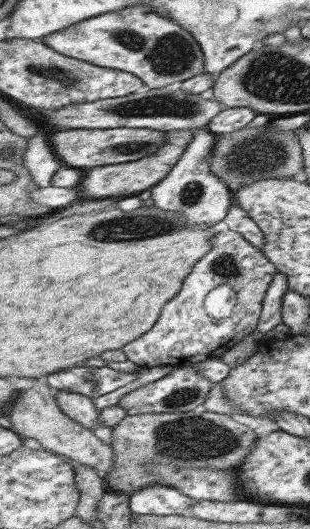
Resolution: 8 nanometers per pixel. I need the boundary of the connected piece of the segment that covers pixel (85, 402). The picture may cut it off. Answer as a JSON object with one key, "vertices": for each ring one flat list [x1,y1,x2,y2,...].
{"vertices":[[57,390,55,398,58,401,59,409,68,418,74,419,80,426,90,430,92,434,98,428,106,428,97,421,98,410,93,405,93,399,65,390]]}

